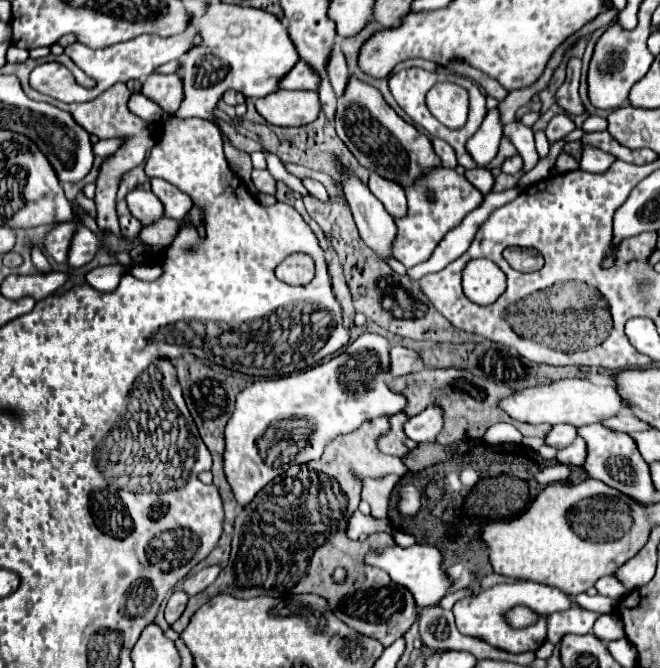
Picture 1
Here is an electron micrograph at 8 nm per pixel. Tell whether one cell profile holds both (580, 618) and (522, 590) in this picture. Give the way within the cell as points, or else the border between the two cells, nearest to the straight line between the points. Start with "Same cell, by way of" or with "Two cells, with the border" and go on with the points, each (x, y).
Two cells, with the border (542, 617), (548, 616), (550, 613), (567, 611), (568, 609), (571, 609), (572, 606)

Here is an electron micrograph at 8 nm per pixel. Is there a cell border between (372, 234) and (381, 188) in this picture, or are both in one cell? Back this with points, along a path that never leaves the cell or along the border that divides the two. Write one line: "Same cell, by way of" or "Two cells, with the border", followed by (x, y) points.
Two cells, with the border (367, 184), (372, 195), (395, 218)

